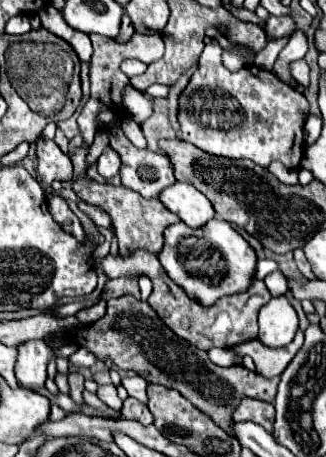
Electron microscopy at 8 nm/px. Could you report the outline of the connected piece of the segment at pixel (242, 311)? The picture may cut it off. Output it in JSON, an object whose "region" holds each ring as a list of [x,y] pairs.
{"region":[[[134,251],[132,257],[128,257],[128,259],[108,255],[108,257],[100,259],[100,267],[110,279],[132,273],[132,271],[134,273],[146,273],[154,283],[154,289],[152,289],[152,293],[148,297],[148,305],[154,307],[158,317],[178,337],[190,341],[194,347],[204,349],[204,351],[208,351],[212,347],[230,349],[230,347],[236,347],[236,345],[246,343],[250,339],[256,339],[258,337],[258,311],[272,297],[270,291],[266,289],[264,281],[254,281],[248,291],[232,295],[232,297],[224,297],[218,303],[214,303],[212,307],[204,307],[204,305],[188,299],[186,293],[168,279],[168,275],[166,275],[164,267],[160,265],[158,257],[154,253],[148,253],[148,251]]]}

